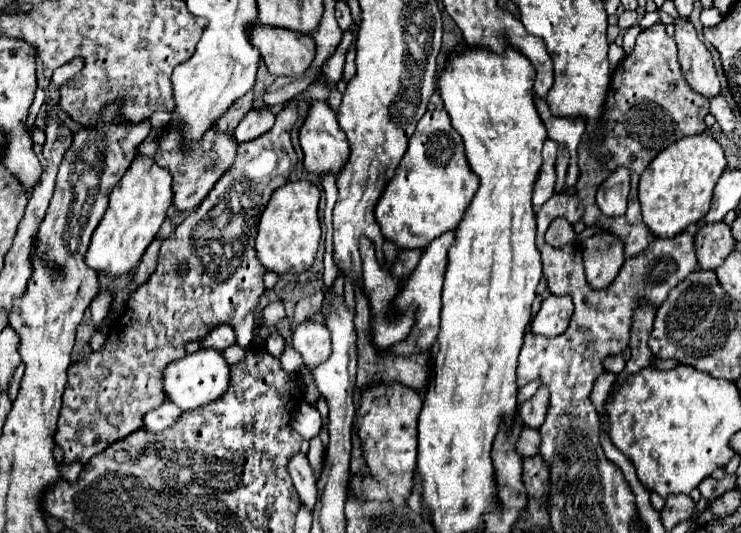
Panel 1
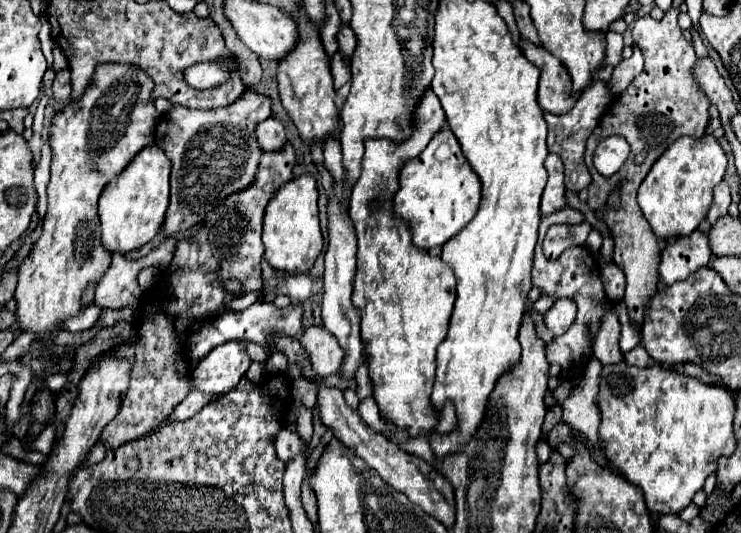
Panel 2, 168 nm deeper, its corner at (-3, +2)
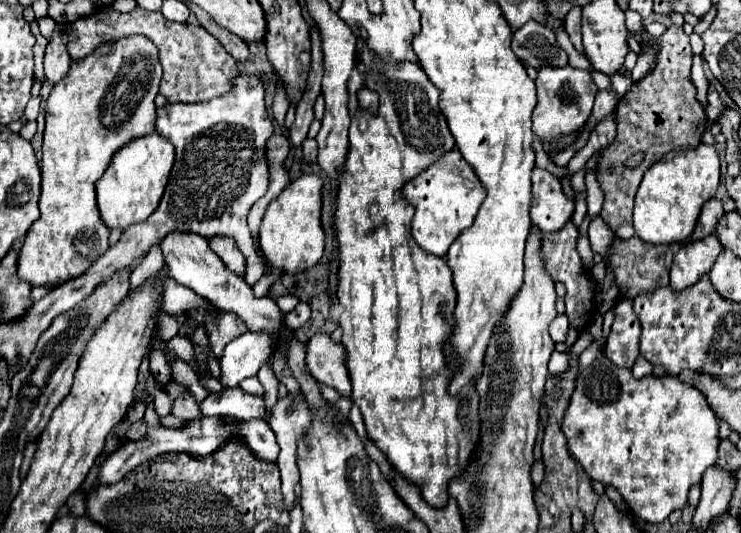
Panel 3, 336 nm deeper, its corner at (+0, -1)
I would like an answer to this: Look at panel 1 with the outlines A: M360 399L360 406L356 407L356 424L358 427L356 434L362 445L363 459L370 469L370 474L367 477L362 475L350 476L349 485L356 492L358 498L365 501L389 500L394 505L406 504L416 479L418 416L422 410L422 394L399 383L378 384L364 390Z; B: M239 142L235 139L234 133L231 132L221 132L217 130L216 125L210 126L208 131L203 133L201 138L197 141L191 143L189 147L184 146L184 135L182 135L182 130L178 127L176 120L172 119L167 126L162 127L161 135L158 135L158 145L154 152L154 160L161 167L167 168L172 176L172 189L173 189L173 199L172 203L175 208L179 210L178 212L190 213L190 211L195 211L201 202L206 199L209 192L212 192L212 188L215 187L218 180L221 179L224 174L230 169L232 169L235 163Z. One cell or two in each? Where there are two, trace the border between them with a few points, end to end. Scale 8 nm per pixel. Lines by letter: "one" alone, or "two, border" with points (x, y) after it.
A: one
B: one

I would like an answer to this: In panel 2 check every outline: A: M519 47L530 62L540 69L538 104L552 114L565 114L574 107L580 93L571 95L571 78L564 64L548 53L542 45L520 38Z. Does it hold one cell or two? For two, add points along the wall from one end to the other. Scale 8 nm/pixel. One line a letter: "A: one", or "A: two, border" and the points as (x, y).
A: one

